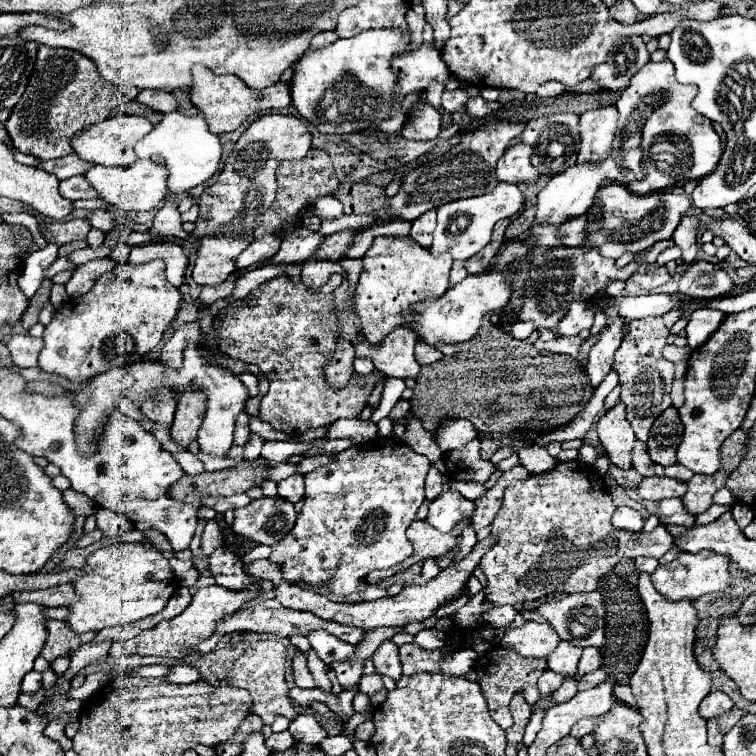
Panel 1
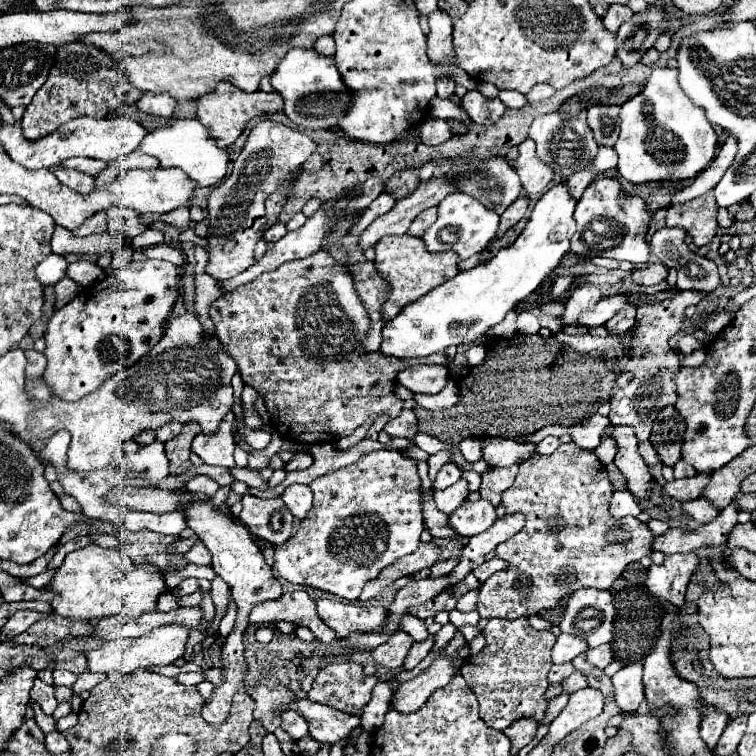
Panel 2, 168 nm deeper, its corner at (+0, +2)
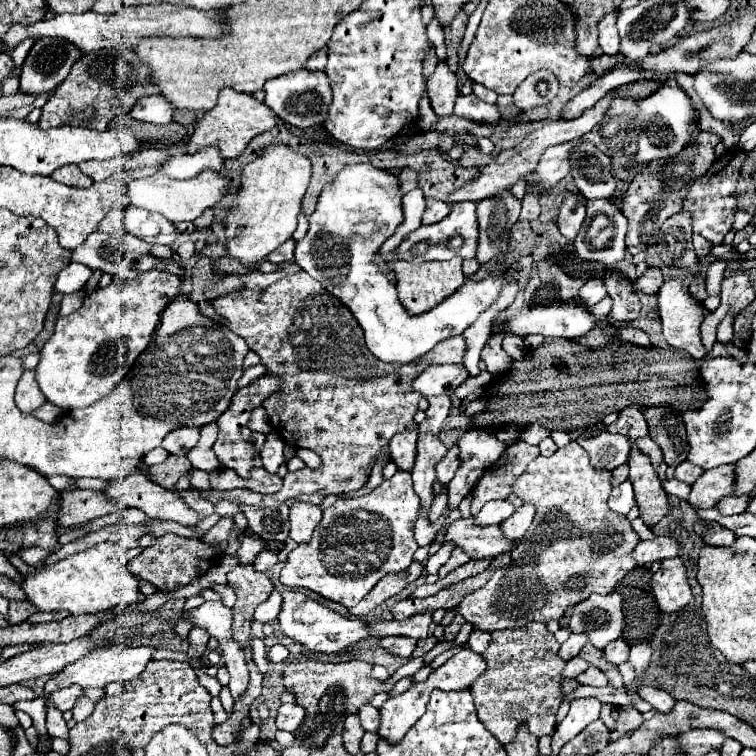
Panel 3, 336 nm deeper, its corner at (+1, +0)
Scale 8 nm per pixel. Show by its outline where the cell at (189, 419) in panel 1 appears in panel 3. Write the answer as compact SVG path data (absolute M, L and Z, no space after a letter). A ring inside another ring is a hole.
M170 455L168 461L164 461L160 465L154 465L154 467L148 467L148 475L150 475L152 483L172 491L176 481L182 475L186 475L190 469L192 469L192 465L188 465L186 455Z

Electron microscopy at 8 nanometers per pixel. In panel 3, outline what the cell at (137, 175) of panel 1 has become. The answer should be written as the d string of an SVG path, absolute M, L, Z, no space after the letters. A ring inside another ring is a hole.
M204 169L192 179L172 179L166 173L156 173L152 177L134 179L130 183L130 205L136 205L146 211L162 213L172 223L180 221L194 221L198 219L206 209L212 209L230 189L230 179L224 175L224 171L212 171Z

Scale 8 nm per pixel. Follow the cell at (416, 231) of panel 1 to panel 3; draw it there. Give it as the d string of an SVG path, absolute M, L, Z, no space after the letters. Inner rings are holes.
M426 199L426 211L422 217L422 225L432 225L442 221L450 213L450 205L438 199Z

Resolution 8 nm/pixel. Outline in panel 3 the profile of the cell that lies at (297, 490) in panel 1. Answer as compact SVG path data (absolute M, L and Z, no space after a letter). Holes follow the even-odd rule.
M296 503L290 509L290 537L296 543L308 543L320 519L322 519L322 509L318 505Z

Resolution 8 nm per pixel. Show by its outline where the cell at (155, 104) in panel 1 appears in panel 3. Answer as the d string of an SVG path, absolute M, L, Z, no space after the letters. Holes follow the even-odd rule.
M140 97L132 107L132 117L144 123L170 123L172 121L172 105L164 101L164 97Z

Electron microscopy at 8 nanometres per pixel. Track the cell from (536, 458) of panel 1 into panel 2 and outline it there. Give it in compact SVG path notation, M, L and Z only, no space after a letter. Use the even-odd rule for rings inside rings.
M485 437L483 441L485 441L483 459L491 467L511 467L517 463L525 463L537 453L535 443L519 443L515 439L495 439L495 437Z

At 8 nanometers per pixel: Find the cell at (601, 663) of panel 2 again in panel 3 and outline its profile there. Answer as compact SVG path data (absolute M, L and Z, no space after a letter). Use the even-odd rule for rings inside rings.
M616 639L604 649L606 661L610 661L614 665L620 665L620 663L628 661L628 653L630 653L630 643L626 639Z

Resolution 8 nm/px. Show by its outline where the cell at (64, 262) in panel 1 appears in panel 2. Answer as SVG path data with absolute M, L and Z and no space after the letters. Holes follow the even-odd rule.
M79 259L75 263L69 263L67 275L71 279L75 279L83 287L93 285L93 283L97 283L97 281L101 281L105 277L103 269L97 263L91 263L91 261L85 261L85 259Z

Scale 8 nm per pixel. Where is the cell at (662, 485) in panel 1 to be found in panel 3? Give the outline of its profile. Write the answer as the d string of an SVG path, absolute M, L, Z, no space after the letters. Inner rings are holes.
M720 465L716 469L704 471L692 485L690 505L694 505L696 509L714 507L720 503L720 499L732 495L734 487L736 487L734 465Z

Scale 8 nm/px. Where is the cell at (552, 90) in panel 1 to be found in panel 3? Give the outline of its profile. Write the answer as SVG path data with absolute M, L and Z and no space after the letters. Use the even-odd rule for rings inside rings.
M536 71L514 91L514 105L518 109L530 109L532 105L550 103L558 93L558 79L550 71Z

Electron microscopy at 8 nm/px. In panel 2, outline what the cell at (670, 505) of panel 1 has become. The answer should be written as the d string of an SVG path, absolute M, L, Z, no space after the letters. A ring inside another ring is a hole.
M693 499L693 501L683 501L681 509L687 517L695 519L697 523L711 523L715 515L719 513L717 507L713 507L707 499Z

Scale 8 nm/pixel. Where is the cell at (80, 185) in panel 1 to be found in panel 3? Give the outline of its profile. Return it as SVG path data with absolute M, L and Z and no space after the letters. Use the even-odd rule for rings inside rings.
M64 165L50 175L54 181L70 185L70 187L90 187L92 181L78 169L78 165Z

